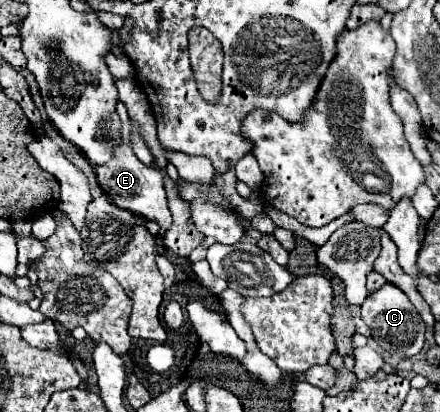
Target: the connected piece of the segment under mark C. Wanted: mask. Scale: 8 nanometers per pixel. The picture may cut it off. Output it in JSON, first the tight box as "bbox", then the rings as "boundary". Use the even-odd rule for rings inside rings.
{"bbox":[362,283,424,359],"boundary":[[[386,283],[378,291],[370,293],[364,303],[362,303],[362,319],[370,327],[372,337],[378,341],[378,345],[392,353],[398,355],[400,359],[412,357],[420,353],[424,345],[424,323],[416,311],[416,307],[410,303],[410,299],[398,289],[394,283]]]}

